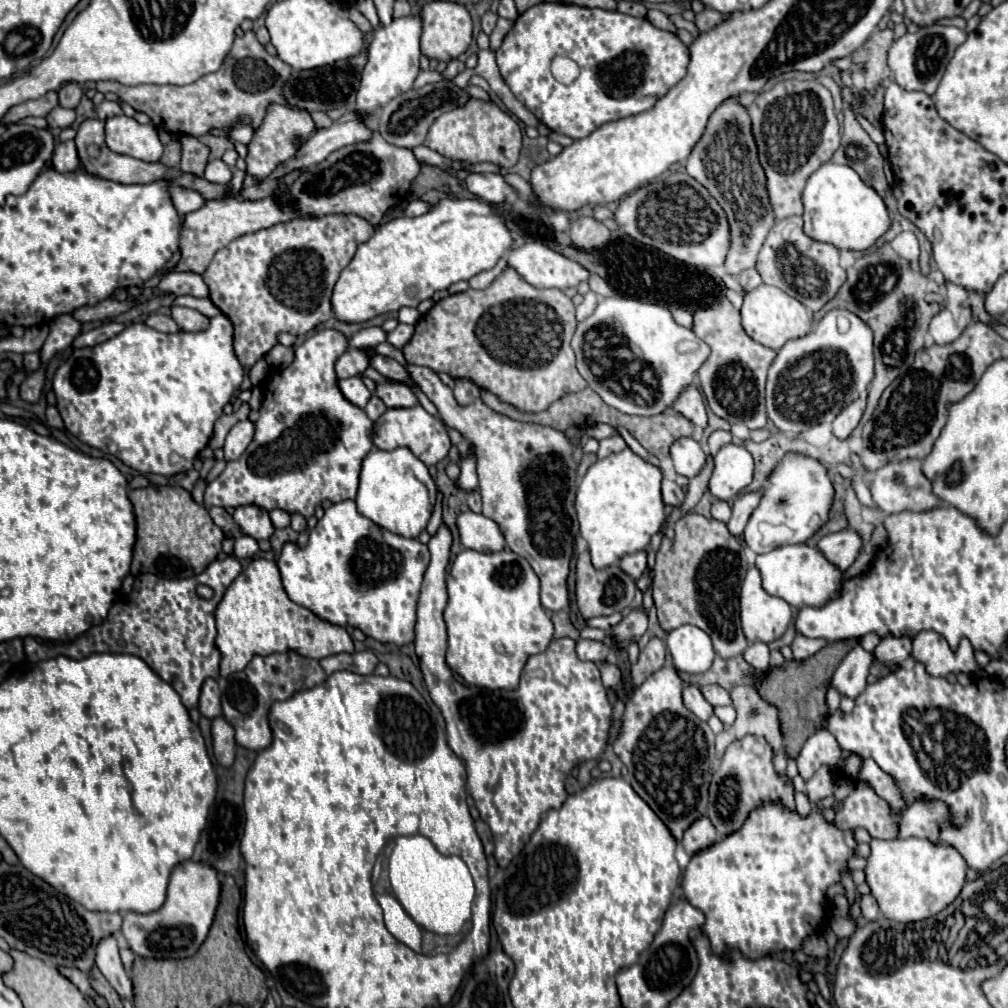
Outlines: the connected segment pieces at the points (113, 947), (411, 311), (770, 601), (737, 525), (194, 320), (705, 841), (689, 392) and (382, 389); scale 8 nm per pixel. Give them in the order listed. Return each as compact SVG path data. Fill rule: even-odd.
M108 936L98 944L96 966L122 1000L134 1000L134 986L132 986L128 972L124 970L124 964L120 960L118 944L116 944L114 936Z
M400 308L398 310L398 320L404 322L404 324L416 324L416 320L420 318L422 314L416 310L416 308Z
M756 566L748 568L742 584L740 618L746 638L760 638L762 642L780 638L792 622L790 604L784 604L784 600L764 592L762 576L756 572Z
M750 492L750 494L736 498L736 502L732 504L732 518L726 524L728 532L732 532L732 536L736 536L736 538L742 536L742 530L750 518L750 514L758 506L758 500L760 500L760 492Z
M172 306L172 318L186 332L200 332L200 330L208 328L208 324L210 324L208 316L204 316L198 310L184 308L184 306Z
M700 816L700 820L694 820L688 826L688 832L684 832L682 836L682 848L692 856L694 852L714 844L718 838L716 828L712 828L712 822L708 820L708 816Z
M688 386L680 398L674 402L674 408L686 416L694 426L700 426L702 430L708 426L708 414L706 414L706 404L702 394L698 392L696 386Z
M386 380L386 382L378 382L376 384L376 392L374 392L388 408L410 408L418 402L418 398L414 396L414 392L398 382Z

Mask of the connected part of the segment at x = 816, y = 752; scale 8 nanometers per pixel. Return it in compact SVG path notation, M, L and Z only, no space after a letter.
M818 730L814 732L804 748L800 750L800 756L796 758L798 762L798 772L804 780L810 780L812 774L822 766L822 764L830 764L834 766L840 758L840 746L836 742L836 738L826 730Z

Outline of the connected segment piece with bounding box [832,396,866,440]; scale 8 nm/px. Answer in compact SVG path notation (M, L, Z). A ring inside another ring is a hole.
M860 396L858 400L854 400L852 404L848 404L846 408L842 408L842 412L836 416L834 420L834 436L844 440L852 434L852 430L858 426L858 422L862 420L862 414L866 410L866 396Z

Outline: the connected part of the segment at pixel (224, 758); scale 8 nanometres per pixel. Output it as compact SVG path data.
M224 718L212 720L212 736L214 736L214 756L218 764L230 768L236 758L236 738L234 728Z

